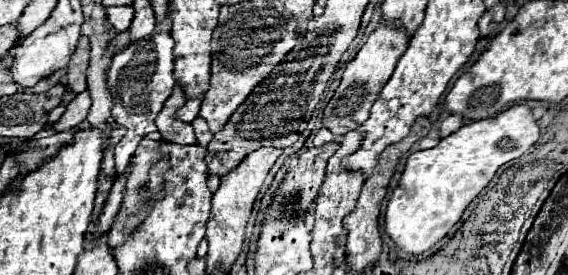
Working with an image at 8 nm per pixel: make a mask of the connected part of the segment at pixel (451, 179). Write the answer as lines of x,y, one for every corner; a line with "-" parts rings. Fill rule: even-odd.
518,103
492,119
460,127
432,149
412,153
386,209
386,233
402,251
428,251
462,219
466,207
488,187
496,171
508,161
522,157
538,137
540,125
532,109
526,103

